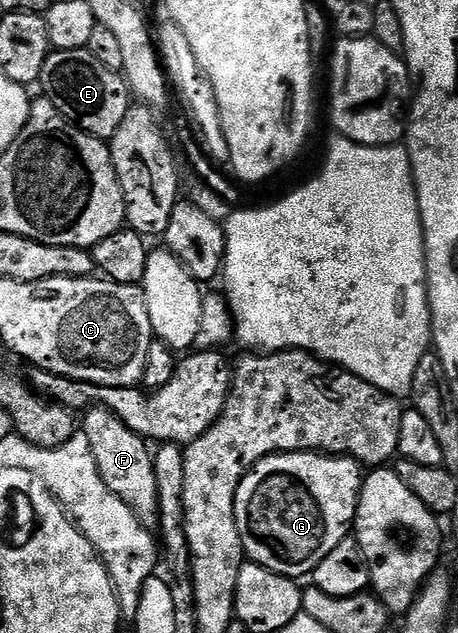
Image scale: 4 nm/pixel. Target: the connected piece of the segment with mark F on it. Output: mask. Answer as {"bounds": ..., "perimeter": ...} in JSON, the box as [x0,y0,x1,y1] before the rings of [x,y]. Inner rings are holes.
{"bounds":[82,407,160,532],"perimeter":[[[92,407],[83,412],[82,434],[86,441],[90,441],[94,465],[98,465],[98,473],[102,481],[106,481],[106,489],[110,489],[118,501],[126,501],[126,505],[130,505],[134,517],[138,517],[146,530],[155,532],[160,525],[158,480],[154,477],[153,452],[149,444],[138,433],[126,429],[114,412],[105,407]]]}

